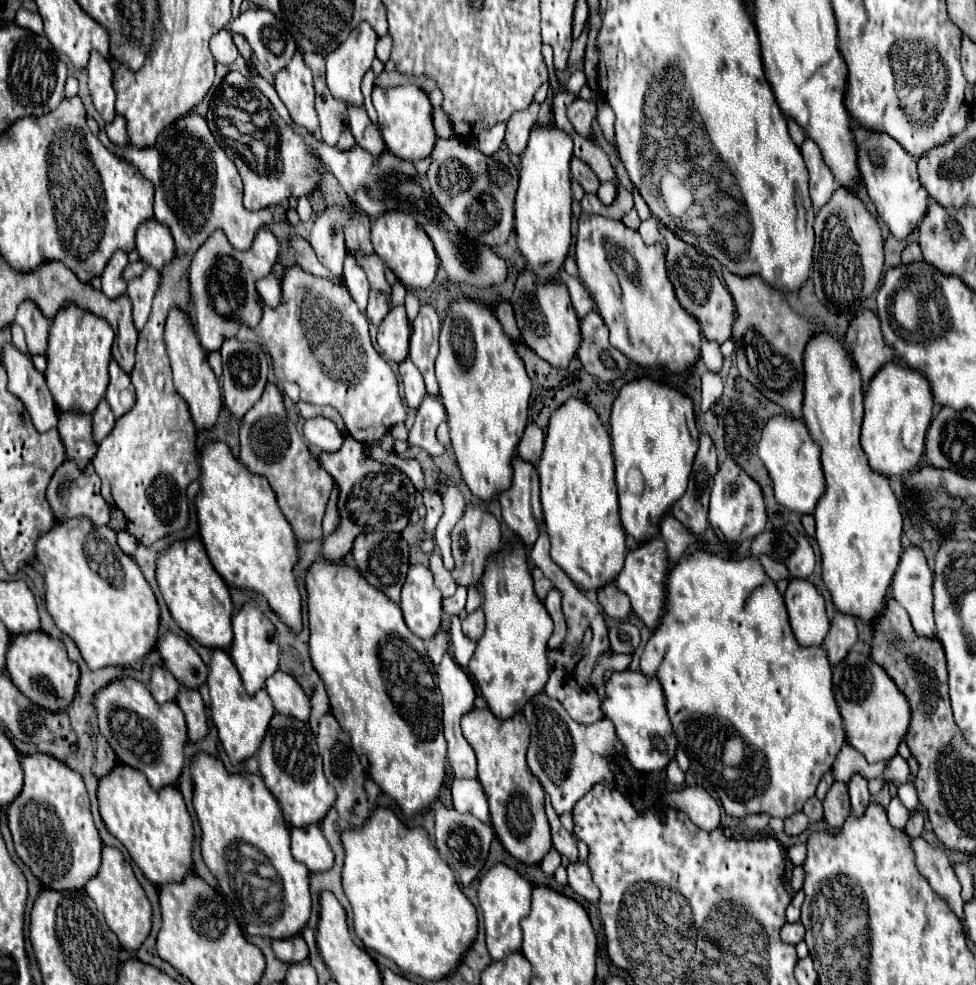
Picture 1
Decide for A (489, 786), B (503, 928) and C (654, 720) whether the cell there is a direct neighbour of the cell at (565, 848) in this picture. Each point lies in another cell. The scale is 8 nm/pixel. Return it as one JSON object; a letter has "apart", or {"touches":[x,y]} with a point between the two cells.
{"A":{"touches":[547,821]},"B":"apart","C":"apart"}

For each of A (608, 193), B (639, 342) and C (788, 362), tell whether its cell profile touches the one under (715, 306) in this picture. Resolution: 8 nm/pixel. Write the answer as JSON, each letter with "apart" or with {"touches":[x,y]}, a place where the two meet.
{"A":"apart","B":{"touches":[678,300]},"C":{"touches":[735,309]}}

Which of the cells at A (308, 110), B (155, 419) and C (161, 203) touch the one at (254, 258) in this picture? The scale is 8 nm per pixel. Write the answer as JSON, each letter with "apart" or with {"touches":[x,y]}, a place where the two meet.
{"A":"apart","B":{"touches":[191,298]},"C":{"touches":[228,240]}}

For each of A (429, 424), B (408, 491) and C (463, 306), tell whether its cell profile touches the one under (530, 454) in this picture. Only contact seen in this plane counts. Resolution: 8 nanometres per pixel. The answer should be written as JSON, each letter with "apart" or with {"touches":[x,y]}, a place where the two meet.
{"A":"apart","B":"apart","C":{"touches":[520,439]}}

